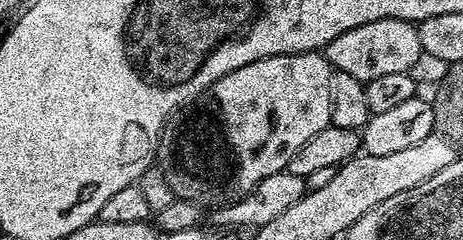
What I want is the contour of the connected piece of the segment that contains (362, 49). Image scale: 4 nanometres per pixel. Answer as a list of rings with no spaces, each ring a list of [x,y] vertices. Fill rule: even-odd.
[[[383,19],[370,21],[370,25],[358,25],[358,29],[342,33],[342,37],[334,37],[322,51],[331,67],[350,73],[350,77],[358,77],[363,84],[374,81],[374,77],[383,77],[385,73],[408,72],[420,53],[420,32],[407,19]]]

